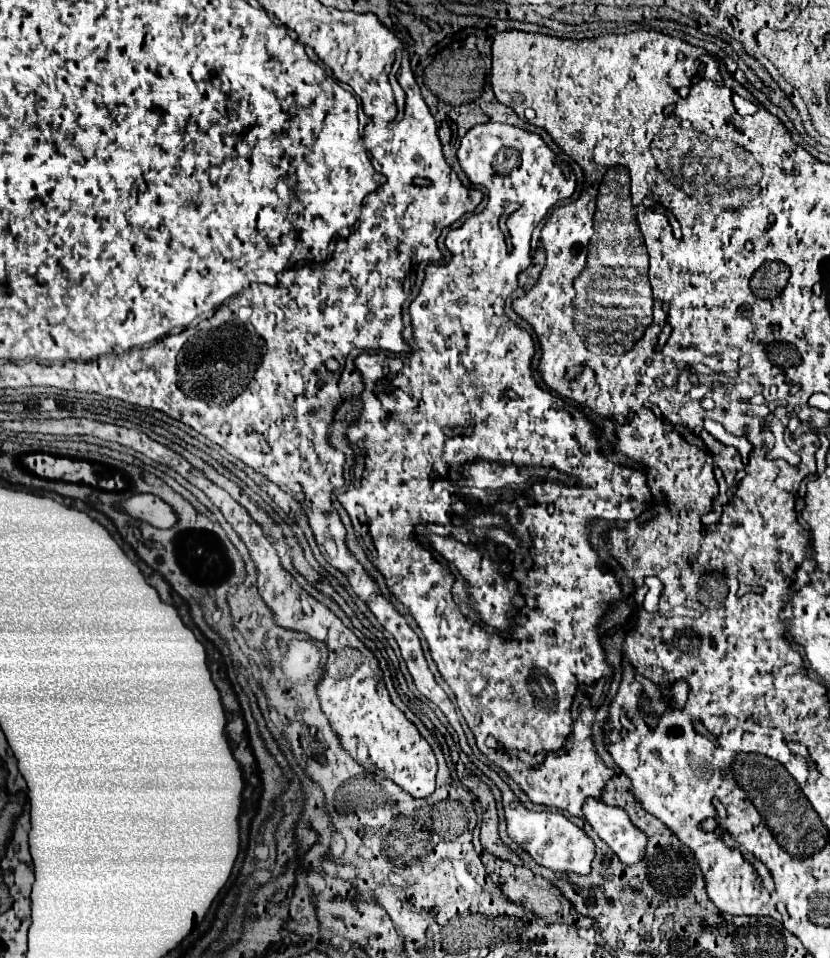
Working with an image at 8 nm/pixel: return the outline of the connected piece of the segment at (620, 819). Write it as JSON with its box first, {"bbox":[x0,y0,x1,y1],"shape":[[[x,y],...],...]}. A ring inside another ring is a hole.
{"bbox":[584,800,646,866],"shape":[[[586,800],[584,818],[592,824],[594,832],[612,848],[613,852],[624,864],[630,866],[645,858],[646,836],[630,822],[626,812],[622,812],[622,810],[614,808],[614,806],[606,806],[600,800]]]}

